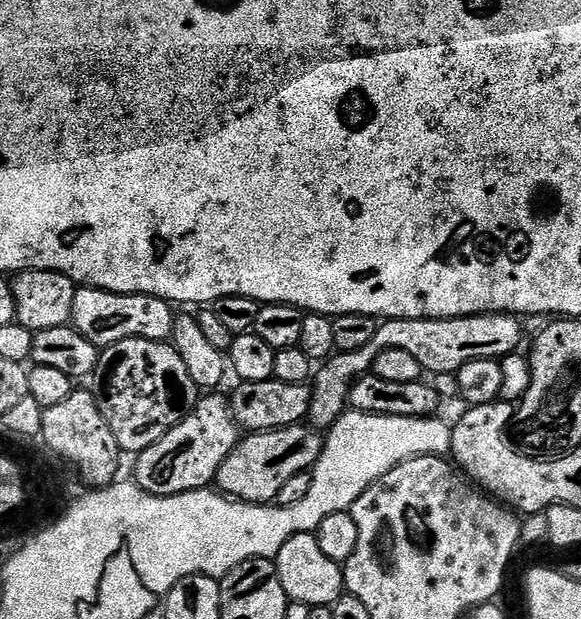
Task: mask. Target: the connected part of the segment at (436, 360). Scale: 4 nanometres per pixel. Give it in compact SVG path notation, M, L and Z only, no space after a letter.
M486 312L483 316L463 316L462 318L398 318L397 320L384 320L377 323L374 338L362 346L362 350L350 350L349 352L336 352L323 361L315 369L314 379L311 381L312 397L310 398L310 410L306 417L307 423L317 430L327 430L335 424L338 417L343 416L348 408L348 395L352 393L352 384L358 378L369 375L374 366L374 358L382 354L382 350L407 350L411 356L418 358L418 366L422 366L425 373L457 372L466 362L478 362L479 360L498 360L517 351L520 345L520 324L517 317L507 312Z

